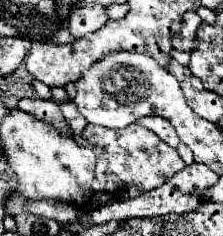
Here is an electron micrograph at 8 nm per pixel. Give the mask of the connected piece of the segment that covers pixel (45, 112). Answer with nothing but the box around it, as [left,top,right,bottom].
[16,98,74,136]

